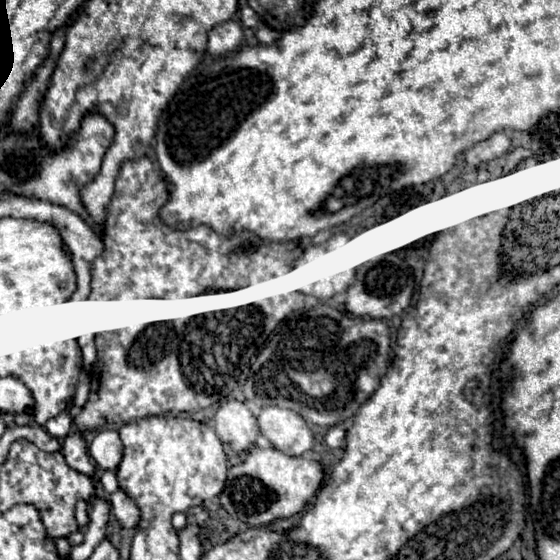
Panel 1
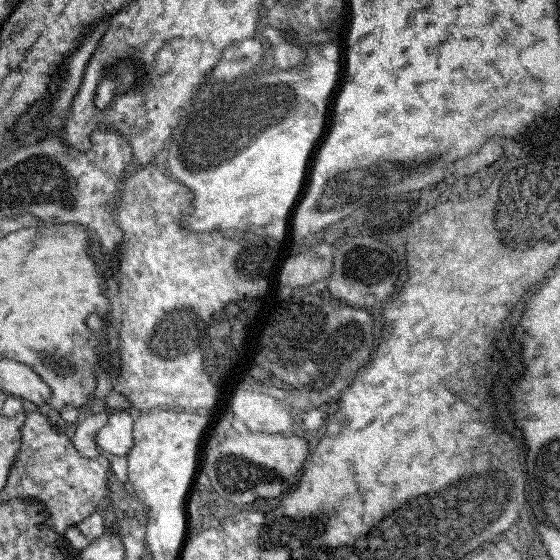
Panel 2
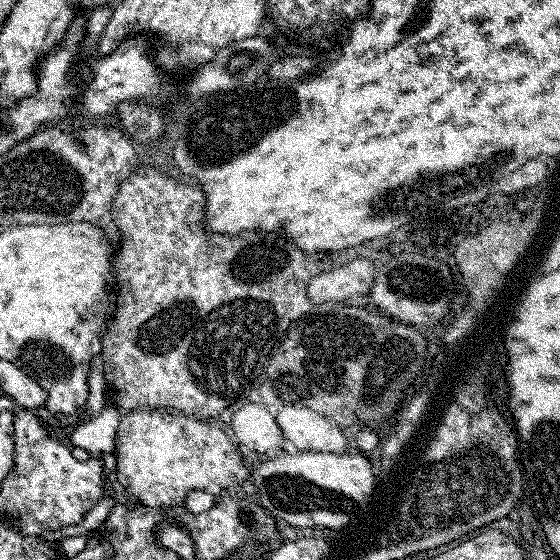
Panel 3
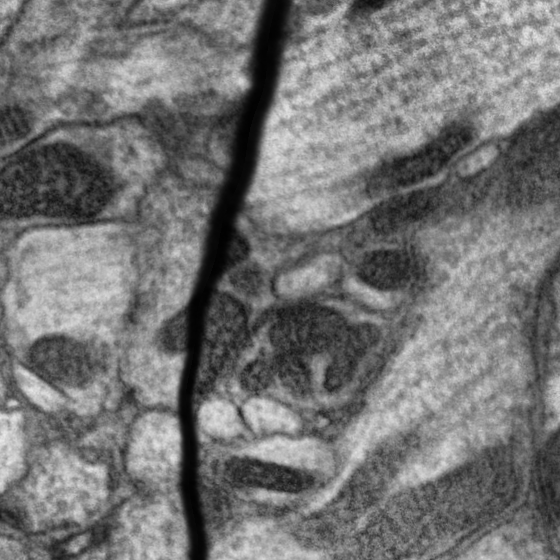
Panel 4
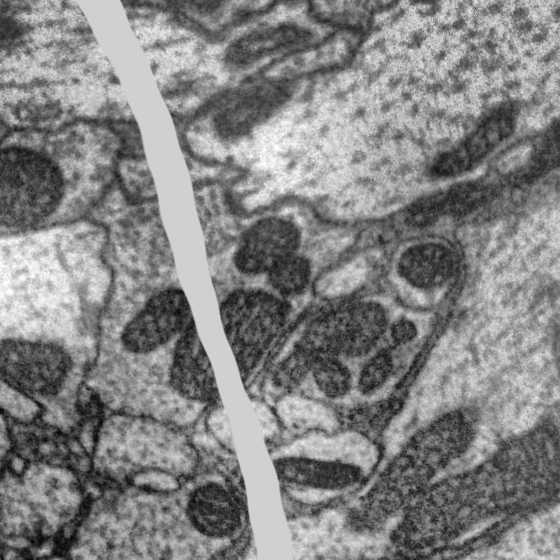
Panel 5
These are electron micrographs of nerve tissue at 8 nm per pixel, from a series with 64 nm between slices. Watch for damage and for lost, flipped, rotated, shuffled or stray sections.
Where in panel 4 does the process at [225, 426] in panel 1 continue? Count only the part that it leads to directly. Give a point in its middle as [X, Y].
[222, 420]

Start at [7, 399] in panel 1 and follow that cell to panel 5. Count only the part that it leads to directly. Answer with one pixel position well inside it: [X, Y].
[14, 402]

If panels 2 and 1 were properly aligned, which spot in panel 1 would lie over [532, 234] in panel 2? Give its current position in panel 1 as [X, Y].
[547, 250]

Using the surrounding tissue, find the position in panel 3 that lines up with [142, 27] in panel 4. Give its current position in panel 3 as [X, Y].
[126, 26]

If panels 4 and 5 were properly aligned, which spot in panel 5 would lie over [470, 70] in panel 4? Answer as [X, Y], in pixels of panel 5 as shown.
[501, 67]

